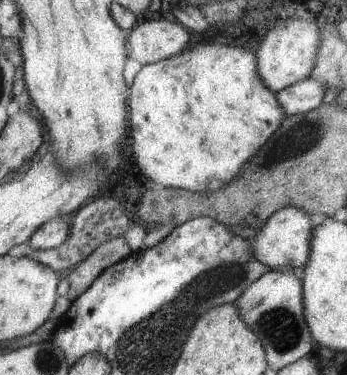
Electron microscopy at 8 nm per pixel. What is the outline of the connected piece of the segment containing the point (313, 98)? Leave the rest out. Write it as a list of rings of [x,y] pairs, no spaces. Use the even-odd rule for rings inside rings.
[[[313,78],[297,82],[277,92],[279,103],[287,116],[304,114],[319,107],[325,99],[327,87],[324,83]]]

